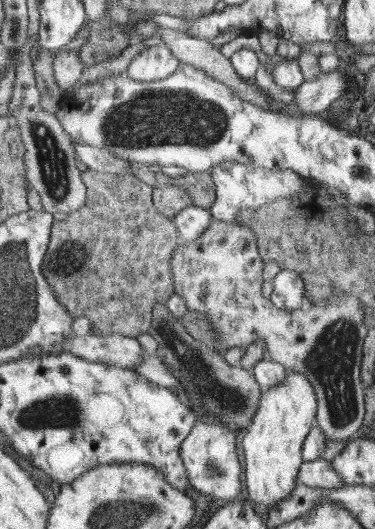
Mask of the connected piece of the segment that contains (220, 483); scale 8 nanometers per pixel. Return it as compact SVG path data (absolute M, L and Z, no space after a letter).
M205 416L195 424L195 432L191 432L181 444L184 464L187 468L189 484L199 493L208 495L216 504L228 504L239 498L243 490L241 482L241 464L237 460L237 432L223 422L215 422Z

